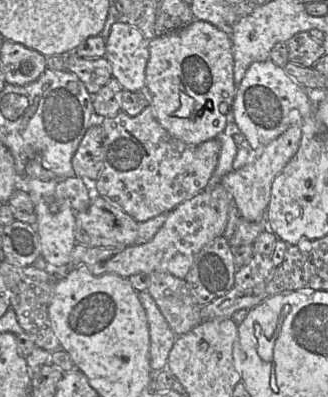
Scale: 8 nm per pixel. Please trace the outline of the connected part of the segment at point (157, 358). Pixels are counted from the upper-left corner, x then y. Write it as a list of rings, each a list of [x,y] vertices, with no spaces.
[[[147,291],[138,292],[145,309],[150,334],[150,366],[153,373],[167,369],[168,357],[177,336],[160,312],[154,299]]]

